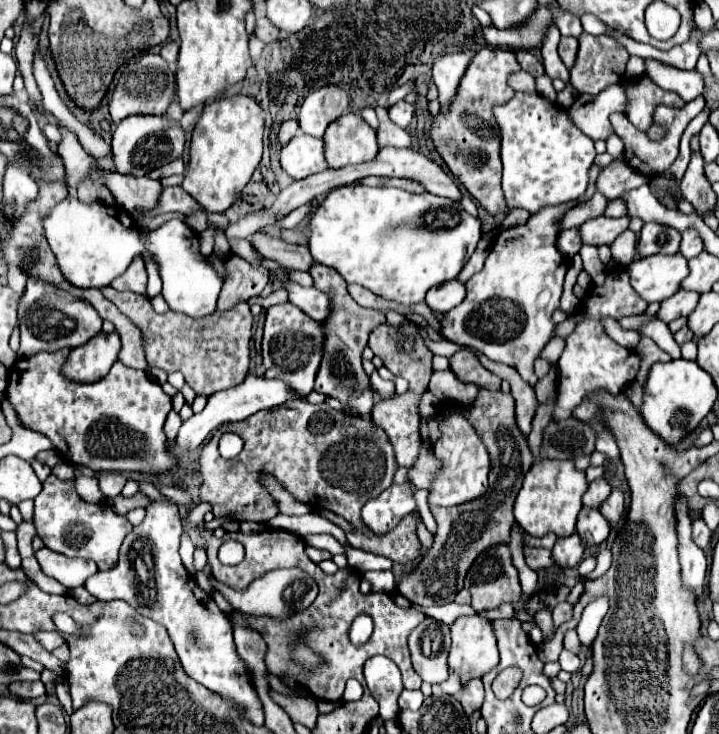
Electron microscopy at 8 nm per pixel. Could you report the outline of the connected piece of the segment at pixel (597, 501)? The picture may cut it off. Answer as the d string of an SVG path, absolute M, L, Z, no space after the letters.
M607 477L595 479L593 483L589 483L587 493L583 495L583 505L587 505L587 507L599 507L609 497L609 491L611 491L611 485L609 485Z

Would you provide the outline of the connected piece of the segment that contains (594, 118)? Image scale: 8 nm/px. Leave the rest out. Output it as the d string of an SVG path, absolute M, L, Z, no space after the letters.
M624 80L617 85L617 93L615 93L615 87L611 87L601 91L601 95L579 95L575 99L575 105L569 111L571 121L593 141L607 139L613 133L609 115L615 111L625 113L628 85L629 82Z

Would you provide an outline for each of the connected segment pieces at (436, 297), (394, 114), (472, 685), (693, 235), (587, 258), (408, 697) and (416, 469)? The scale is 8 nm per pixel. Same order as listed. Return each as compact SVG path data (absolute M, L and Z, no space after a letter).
M453 279L449 283L443 283L441 287L429 289L425 303L437 313L447 313L453 307L457 307L465 299L465 295L465 285L459 279Z
M403 99L403 101L397 101L397 103L389 109L391 121L393 121L395 125L403 127L403 129L411 123L413 115L415 115L415 103L407 103L405 99Z
M471 679L467 685L463 685L463 689L459 693L459 701L461 701L467 715L471 715L475 709L479 709L481 703L483 703L483 683L481 683L481 679Z
M683 231L683 241L681 241L679 253L685 255L685 259L691 259L691 257L699 255L701 251L703 251L701 235L697 235L697 231Z
M583 245L581 251L579 251L579 255L581 255L583 267L585 267L585 271L591 275L593 283L603 283L607 271L605 271L605 265L601 263L601 259L599 259L597 247L595 247L595 245Z
M403 691L399 695L399 707L401 709L411 709L411 711L417 711L423 703L423 693L421 691Z
M423 441L421 447L419 447L419 457L417 457L417 461L413 463L413 467L409 469L409 475L407 475L409 481L411 481L415 487L419 487L419 489L429 489L431 479L435 477L437 469L439 469L439 461L435 459L433 449L429 447L429 443Z

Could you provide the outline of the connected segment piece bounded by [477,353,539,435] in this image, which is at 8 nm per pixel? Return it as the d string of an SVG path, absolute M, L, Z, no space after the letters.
M479 353L477 357L479 357L479 361L481 361L489 371L493 371L495 375L501 375L501 379L507 379L507 381L511 383L511 395L513 395L513 399L515 399L515 423L517 423L517 427L519 427L521 433L529 435L535 409L537 409L537 405L539 405L533 387L521 379L521 375L517 373L517 369L513 369L513 367L509 367L509 365L495 363L495 361L487 359L487 357L483 357L481 353Z

